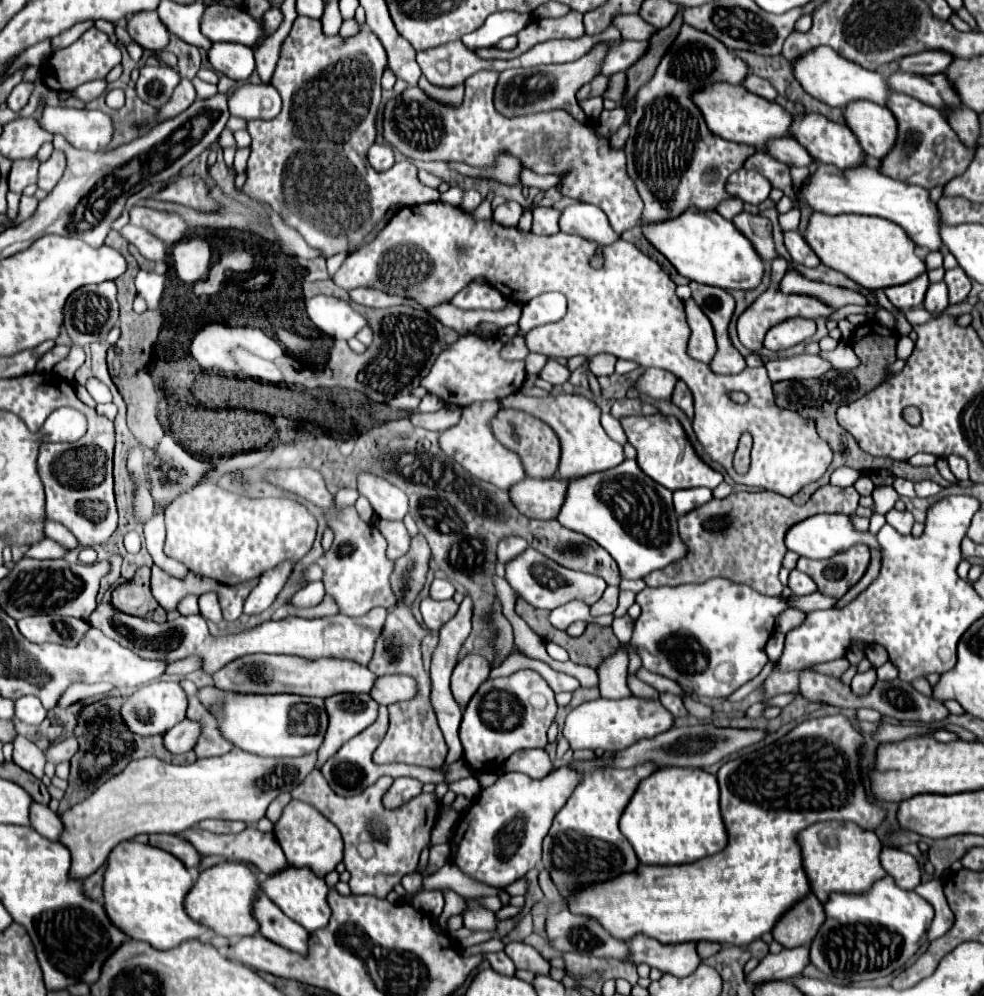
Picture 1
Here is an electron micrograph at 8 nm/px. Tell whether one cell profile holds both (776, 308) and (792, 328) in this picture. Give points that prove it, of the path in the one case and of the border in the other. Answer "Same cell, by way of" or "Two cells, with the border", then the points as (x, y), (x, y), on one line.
Two cells, with the border (763, 347), (765, 335), (769, 329), (773, 328), (773, 325), (777, 325), (777, 323), (781, 323), (785, 319), (798, 316), (815, 320)

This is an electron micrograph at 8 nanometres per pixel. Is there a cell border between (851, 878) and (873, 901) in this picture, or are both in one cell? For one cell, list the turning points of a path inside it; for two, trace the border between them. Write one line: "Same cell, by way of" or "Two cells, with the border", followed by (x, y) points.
Two cells, with the border (823, 904), (836, 892), (846, 895), (863, 895), (877, 881), (880, 881), (888, 874)

